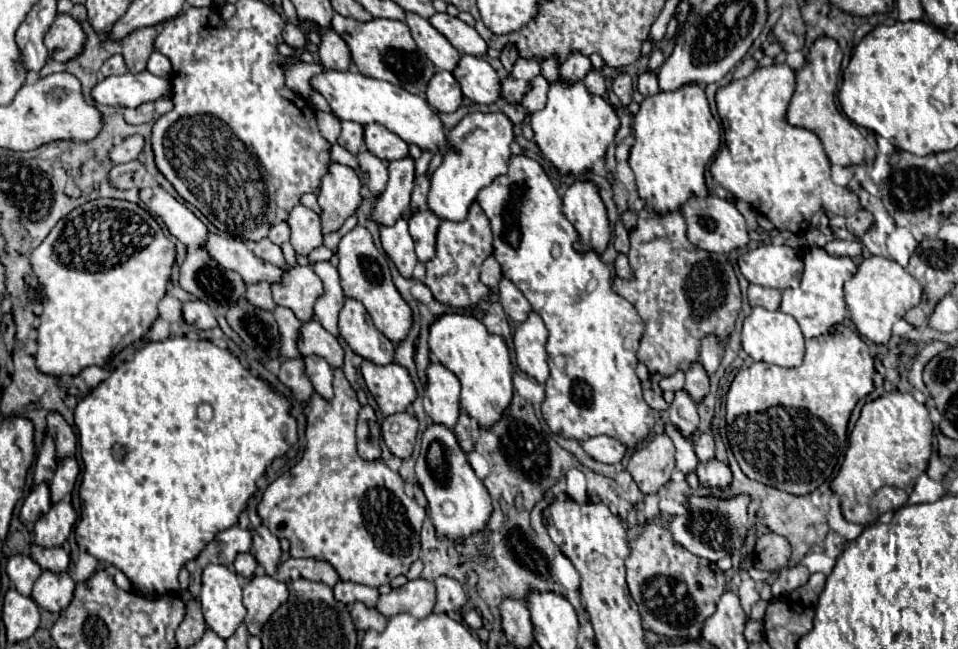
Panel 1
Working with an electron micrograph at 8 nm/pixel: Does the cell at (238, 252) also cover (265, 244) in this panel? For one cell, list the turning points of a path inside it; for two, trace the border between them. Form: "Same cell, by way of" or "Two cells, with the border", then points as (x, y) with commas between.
Two cells, with the border (249, 243), (249, 248), (256, 254), (256, 257), (260, 257), (260, 259), (276, 265), (276, 267), (283, 268)

